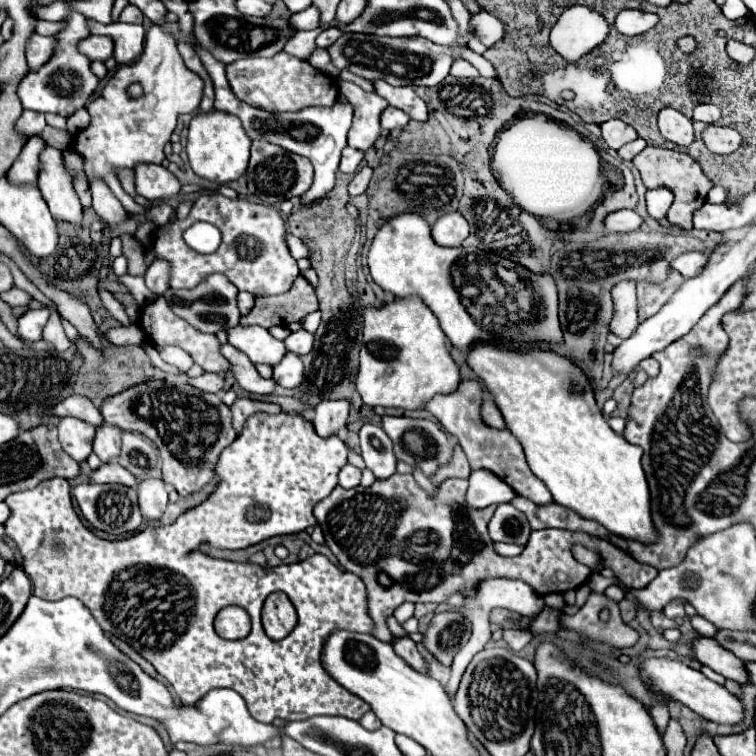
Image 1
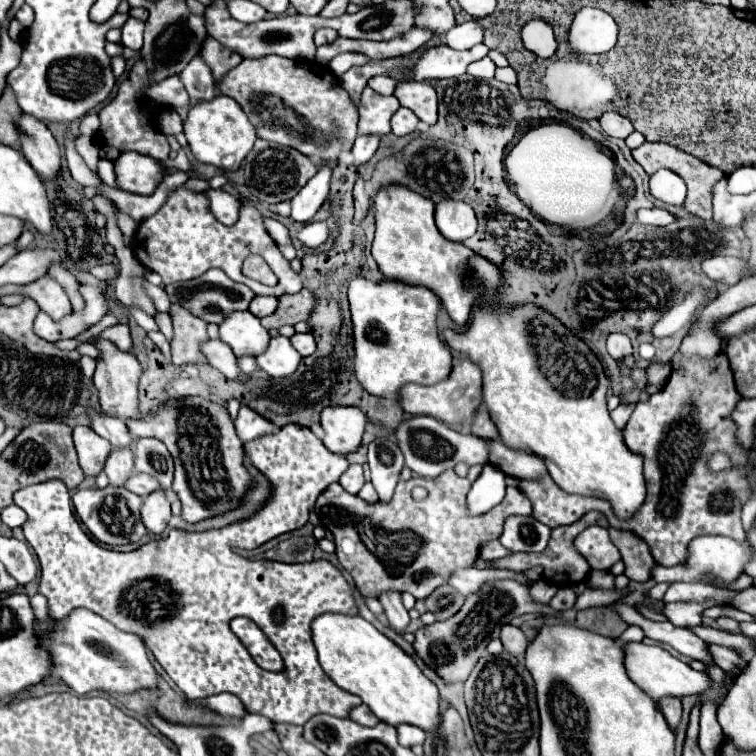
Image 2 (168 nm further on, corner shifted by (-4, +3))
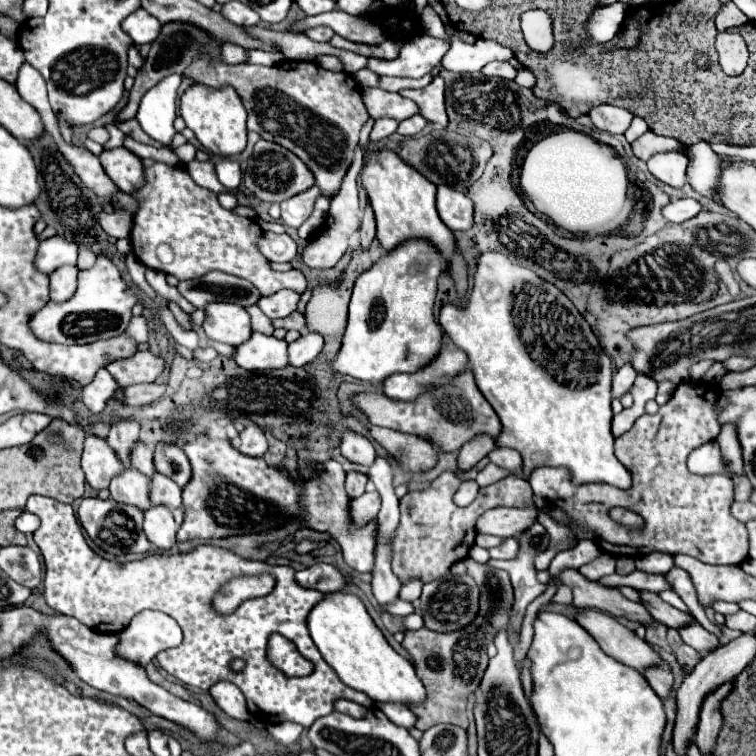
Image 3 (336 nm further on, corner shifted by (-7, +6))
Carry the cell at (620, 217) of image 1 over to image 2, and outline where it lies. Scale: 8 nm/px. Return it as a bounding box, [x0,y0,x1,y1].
[637,208,677,226]

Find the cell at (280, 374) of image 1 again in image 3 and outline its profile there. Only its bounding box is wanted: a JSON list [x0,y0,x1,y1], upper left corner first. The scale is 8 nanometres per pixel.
[234,333,288,371]

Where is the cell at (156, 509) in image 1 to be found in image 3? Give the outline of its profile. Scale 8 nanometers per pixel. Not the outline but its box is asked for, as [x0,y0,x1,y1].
[144,505,178,551]

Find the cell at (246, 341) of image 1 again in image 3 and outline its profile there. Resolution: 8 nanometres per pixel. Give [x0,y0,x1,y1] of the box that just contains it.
[202,303,252,347]

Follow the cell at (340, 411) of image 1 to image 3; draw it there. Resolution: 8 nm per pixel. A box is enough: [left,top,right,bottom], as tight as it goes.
[340,433,376,467]

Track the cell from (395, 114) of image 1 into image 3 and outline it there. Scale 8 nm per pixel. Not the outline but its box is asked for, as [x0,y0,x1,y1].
[398,115,426,137]

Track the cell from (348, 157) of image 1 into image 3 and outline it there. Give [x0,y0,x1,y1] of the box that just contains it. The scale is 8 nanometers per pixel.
[370,117,398,141]

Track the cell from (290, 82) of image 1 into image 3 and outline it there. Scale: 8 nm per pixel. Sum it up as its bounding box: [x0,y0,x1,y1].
[186,41,368,199]

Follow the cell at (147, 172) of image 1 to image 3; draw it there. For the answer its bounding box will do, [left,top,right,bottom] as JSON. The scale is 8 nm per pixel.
[100,147,144,193]

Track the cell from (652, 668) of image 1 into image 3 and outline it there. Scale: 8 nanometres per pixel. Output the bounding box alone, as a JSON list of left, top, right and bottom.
[574,609,662,671]

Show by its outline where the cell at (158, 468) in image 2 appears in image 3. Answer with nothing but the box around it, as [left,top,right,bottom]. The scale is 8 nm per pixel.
[154,445,190,487]

